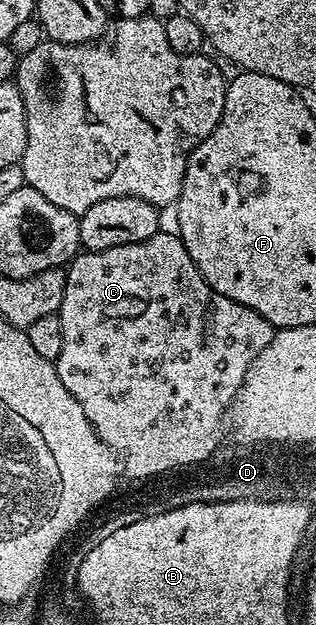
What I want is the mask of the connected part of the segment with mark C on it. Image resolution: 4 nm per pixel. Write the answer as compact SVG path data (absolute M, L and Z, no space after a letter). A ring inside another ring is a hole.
M159 233L148 237L148 241L120 245L116 249L79 253L70 260L65 273L64 301L60 312L64 329L64 349L56 360L58 376L64 389L68 389L68 393L72 393L76 401L80 401L80 409L84 409L84 417L88 419L98 438L110 449L127 454L127 466L130 467L131 474L149 474L173 463L199 459L206 455L215 440L219 412L222 407L234 402L252 361L256 361L268 341L272 341L276 329L268 321L264 321L264 317L260 317L256 309L248 309L248 305L240 305L240 301L232 301L213 291L208 281L204 281L200 269L196 269L192 257L188 257L188 249L184 249L181 239L174 233Z

